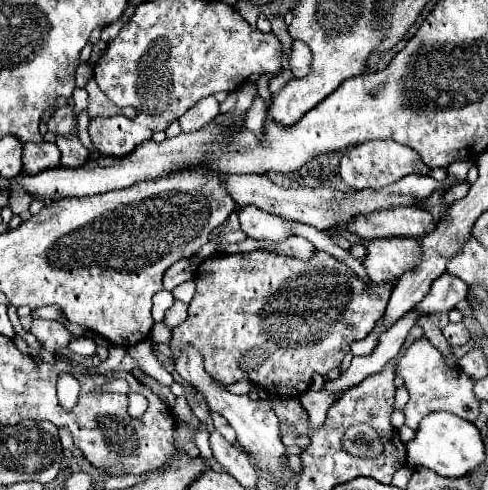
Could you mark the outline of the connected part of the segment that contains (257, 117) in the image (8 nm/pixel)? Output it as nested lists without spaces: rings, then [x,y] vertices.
[[[255,94],[253,104],[251,104],[251,108],[247,110],[247,114],[245,114],[245,126],[247,126],[249,130],[257,132],[257,130],[261,130],[261,126],[265,124],[265,118],[267,118],[265,100],[263,100],[261,96],[257,96],[257,94]]]

